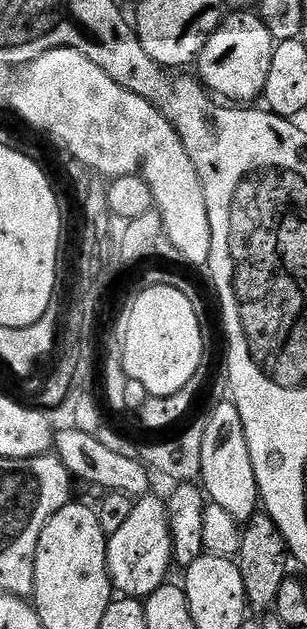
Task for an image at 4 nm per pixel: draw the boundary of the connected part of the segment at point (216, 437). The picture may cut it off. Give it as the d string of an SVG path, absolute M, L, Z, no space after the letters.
M224 399L221 405L213 407L212 414L207 414L206 436L202 438L202 471L199 484L211 504L223 507L228 514L234 515L234 519L238 522L247 522L261 508L258 483L254 479L254 463L250 463L250 447L246 447L246 431L242 427L242 415L238 415L238 407L233 405L231 400Z

